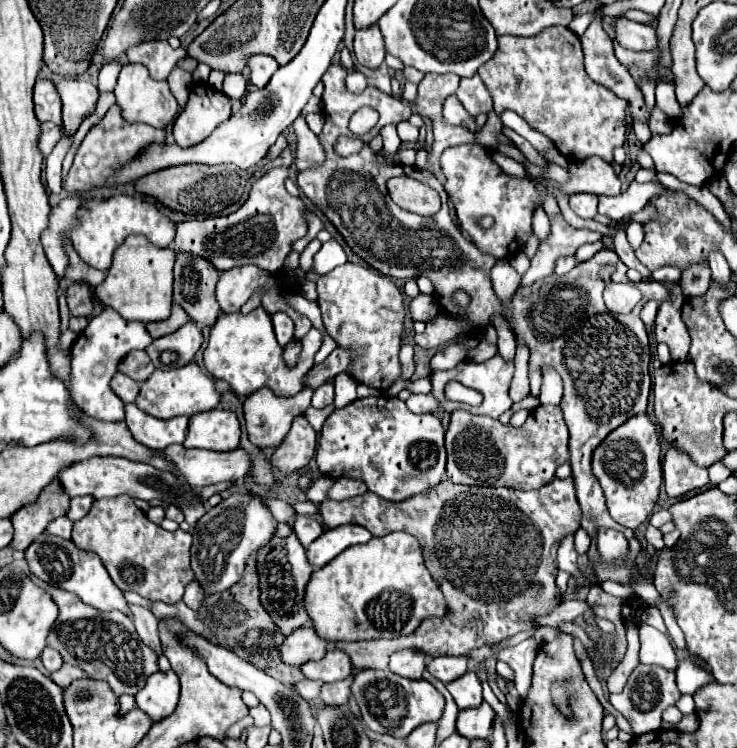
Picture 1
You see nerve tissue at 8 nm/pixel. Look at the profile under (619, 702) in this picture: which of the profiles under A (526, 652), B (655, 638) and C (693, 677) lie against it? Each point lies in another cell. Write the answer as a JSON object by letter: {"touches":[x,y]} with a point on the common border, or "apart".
{"A":"apart","B":{"touches":[658,665]},"C":{"touches":[676,683]}}

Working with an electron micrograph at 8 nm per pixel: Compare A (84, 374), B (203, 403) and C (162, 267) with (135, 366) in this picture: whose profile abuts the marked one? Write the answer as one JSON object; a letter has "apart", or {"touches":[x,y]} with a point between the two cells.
{"A":{"touches":[126,354]},"B":{"touches":[149,376]},"C":"apart"}

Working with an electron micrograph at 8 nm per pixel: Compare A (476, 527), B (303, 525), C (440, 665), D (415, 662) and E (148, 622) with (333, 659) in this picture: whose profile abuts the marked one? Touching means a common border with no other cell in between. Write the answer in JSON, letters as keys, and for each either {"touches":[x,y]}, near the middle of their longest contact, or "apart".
{"A":{"touches":[346,654]},"B":"apart","C":"apart","D":"apart","E":"apart"}

